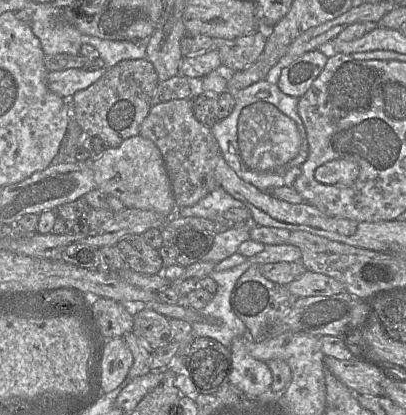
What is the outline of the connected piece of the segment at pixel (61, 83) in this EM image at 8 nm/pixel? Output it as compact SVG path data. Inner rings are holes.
M106 67L96 70L71 68L47 74L48 88L55 94L70 99L77 91L84 90L98 81L107 71Z

